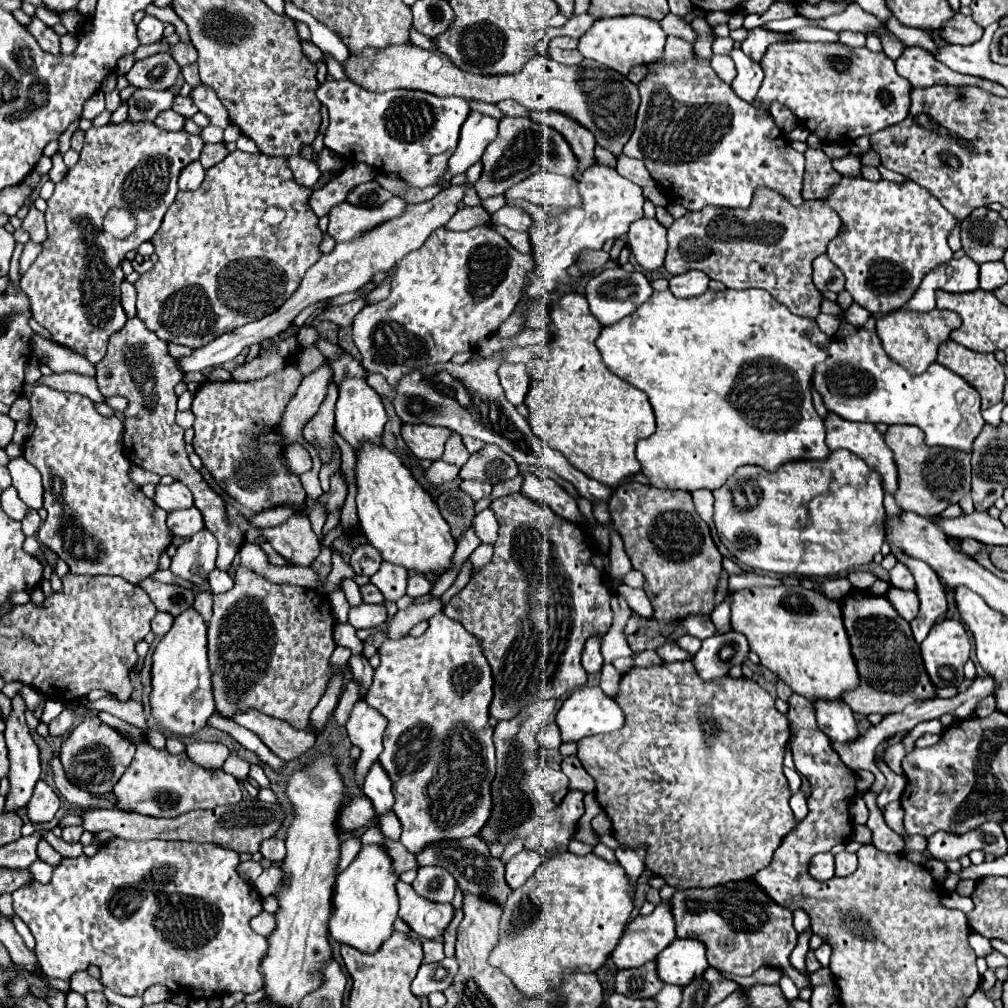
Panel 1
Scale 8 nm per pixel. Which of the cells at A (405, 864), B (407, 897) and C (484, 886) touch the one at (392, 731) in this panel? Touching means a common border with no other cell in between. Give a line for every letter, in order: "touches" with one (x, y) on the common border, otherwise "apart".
A: touches (407, 848)
B: apart
C: touches (446, 841)

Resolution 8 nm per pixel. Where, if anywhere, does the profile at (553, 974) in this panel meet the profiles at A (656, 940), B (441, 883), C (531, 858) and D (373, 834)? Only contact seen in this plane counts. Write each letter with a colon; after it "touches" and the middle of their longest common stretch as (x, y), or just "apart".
A: touches (618, 941)
B: apart
C: touches (530, 876)
D: apart

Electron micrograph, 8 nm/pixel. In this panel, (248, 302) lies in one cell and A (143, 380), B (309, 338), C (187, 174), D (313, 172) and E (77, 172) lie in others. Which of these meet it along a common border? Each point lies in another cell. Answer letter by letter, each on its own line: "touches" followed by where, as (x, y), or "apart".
A: touches (151, 330)
B: apart
C: touches (198, 186)
D: touches (295, 179)
E: touches (163, 215)

